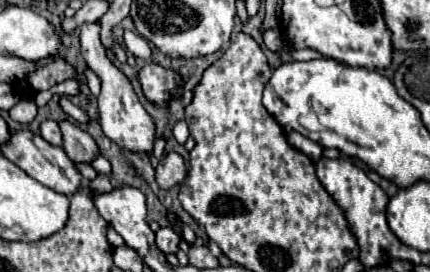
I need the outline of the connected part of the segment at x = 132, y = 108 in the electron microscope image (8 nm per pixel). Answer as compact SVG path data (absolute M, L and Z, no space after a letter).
M83 24L79 28L79 40L81 40L81 56L85 58L87 66L99 76L101 80L101 92L97 96L99 104L99 122L103 126L103 132L107 138L111 138L119 148L135 152L135 154L147 154L153 150L155 142L155 122L149 116L149 112L141 106L137 100L137 94L129 82L129 78L111 62L105 46L99 38L99 24Z

